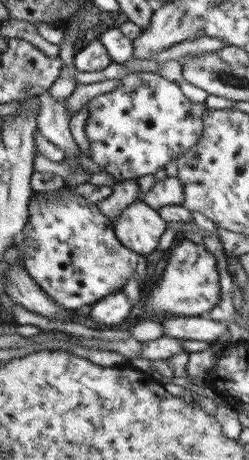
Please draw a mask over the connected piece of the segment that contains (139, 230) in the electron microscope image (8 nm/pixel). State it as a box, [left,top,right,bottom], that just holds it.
[111,201,166,256]

